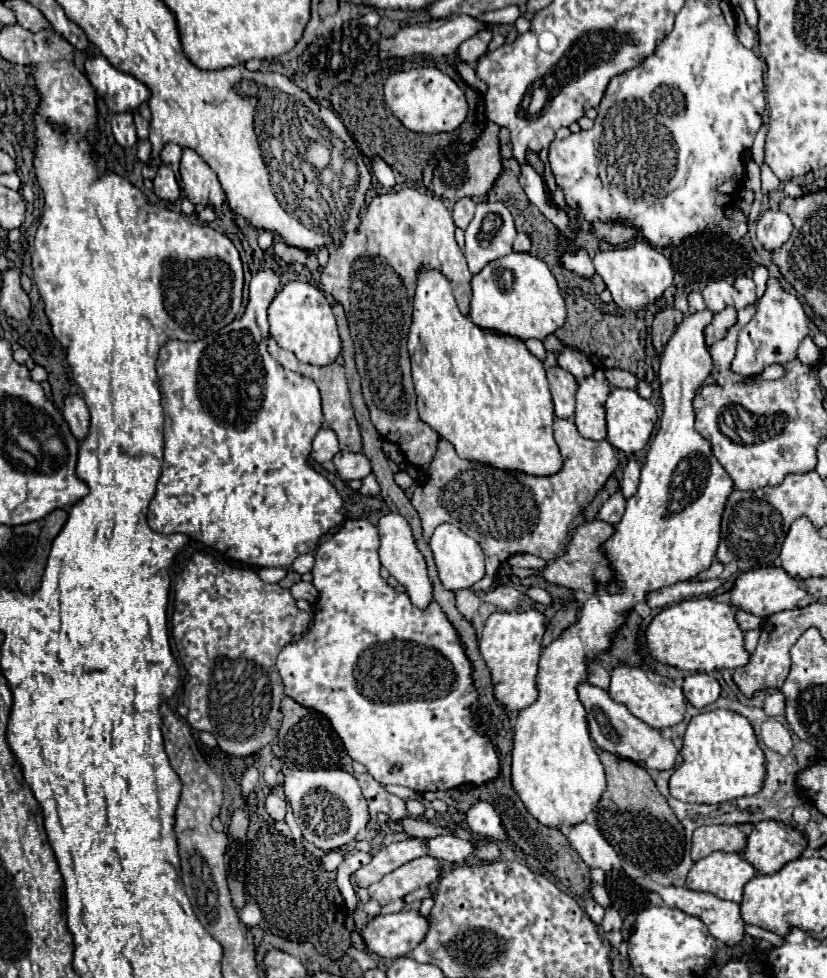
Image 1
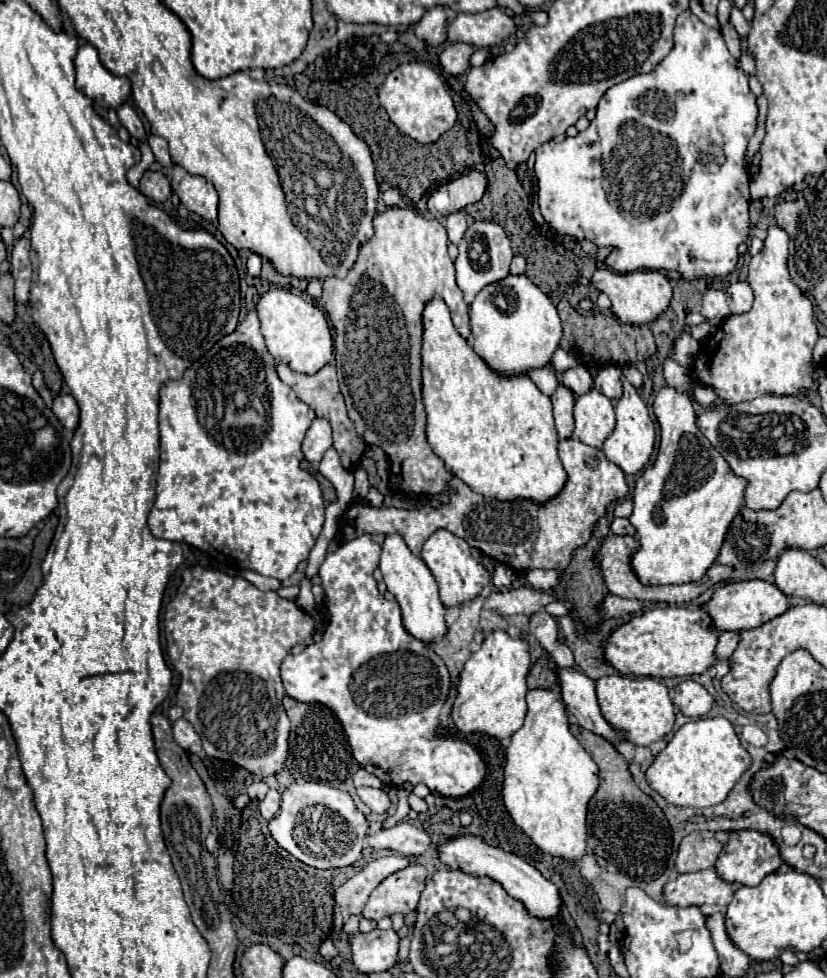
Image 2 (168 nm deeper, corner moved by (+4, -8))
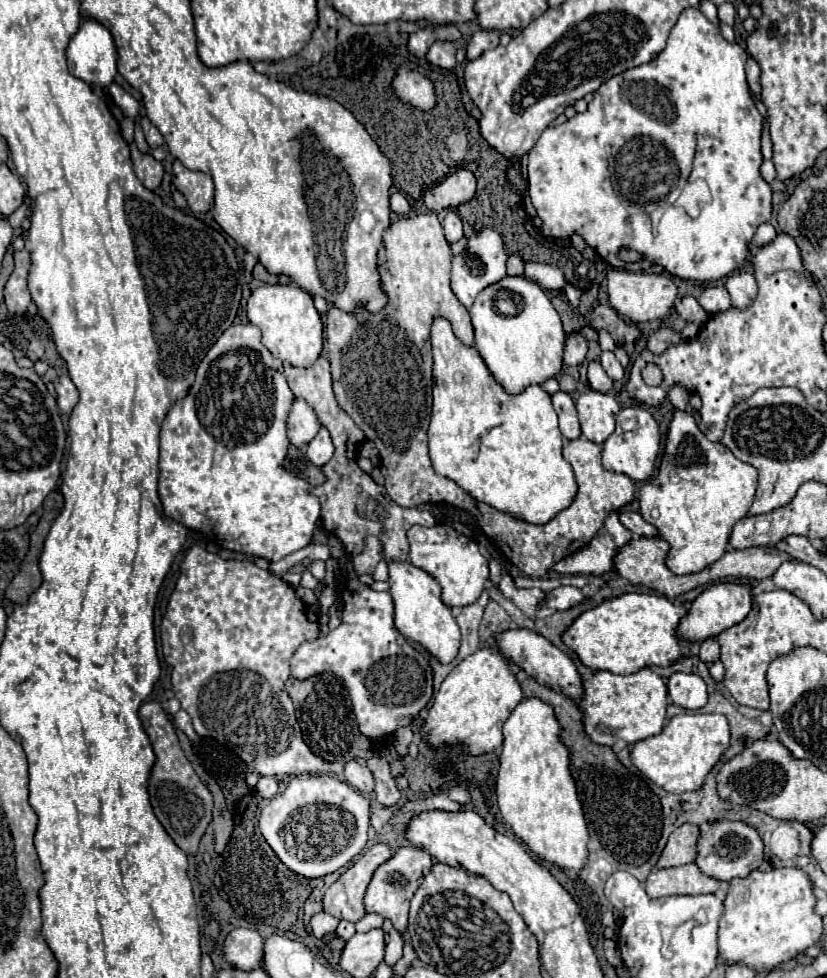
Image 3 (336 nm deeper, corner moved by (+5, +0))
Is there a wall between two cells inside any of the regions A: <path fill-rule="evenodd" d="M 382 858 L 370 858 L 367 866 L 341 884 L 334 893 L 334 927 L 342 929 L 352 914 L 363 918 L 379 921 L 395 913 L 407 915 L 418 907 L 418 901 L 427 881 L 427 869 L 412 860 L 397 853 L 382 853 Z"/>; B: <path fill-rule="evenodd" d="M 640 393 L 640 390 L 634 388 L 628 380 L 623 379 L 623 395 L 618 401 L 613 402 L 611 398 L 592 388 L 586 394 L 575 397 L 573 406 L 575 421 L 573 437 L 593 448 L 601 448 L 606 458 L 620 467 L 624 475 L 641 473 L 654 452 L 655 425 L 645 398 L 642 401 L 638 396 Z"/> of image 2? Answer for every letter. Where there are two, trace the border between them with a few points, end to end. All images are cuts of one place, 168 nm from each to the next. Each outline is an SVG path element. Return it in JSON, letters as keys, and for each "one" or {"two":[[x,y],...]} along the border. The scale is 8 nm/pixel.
{"A":{"two":[[413,861],[406,867],[390,873],[369,894],[361,909],[361,914]]},"B":{"two":[[614,402],[614,425],[604,438],[601,445],[602,448]]}}

